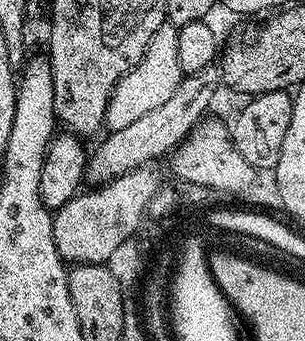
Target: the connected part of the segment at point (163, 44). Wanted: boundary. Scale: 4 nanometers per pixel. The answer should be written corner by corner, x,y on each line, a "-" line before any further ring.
168,23
161,25
159,31
155,31
151,43
147,43
147,51
143,59
139,59
139,63
135,63
135,67
131,67
131,71
127,71
123,79
119,79
105,112
104,128
109,133
123,131
123,127
136,123
143,115
155,111
155,107
167,103
167,99
171,99
171,95
175,95
175,91
181,86
183,74
179,67
177,30
178,26
175,25

